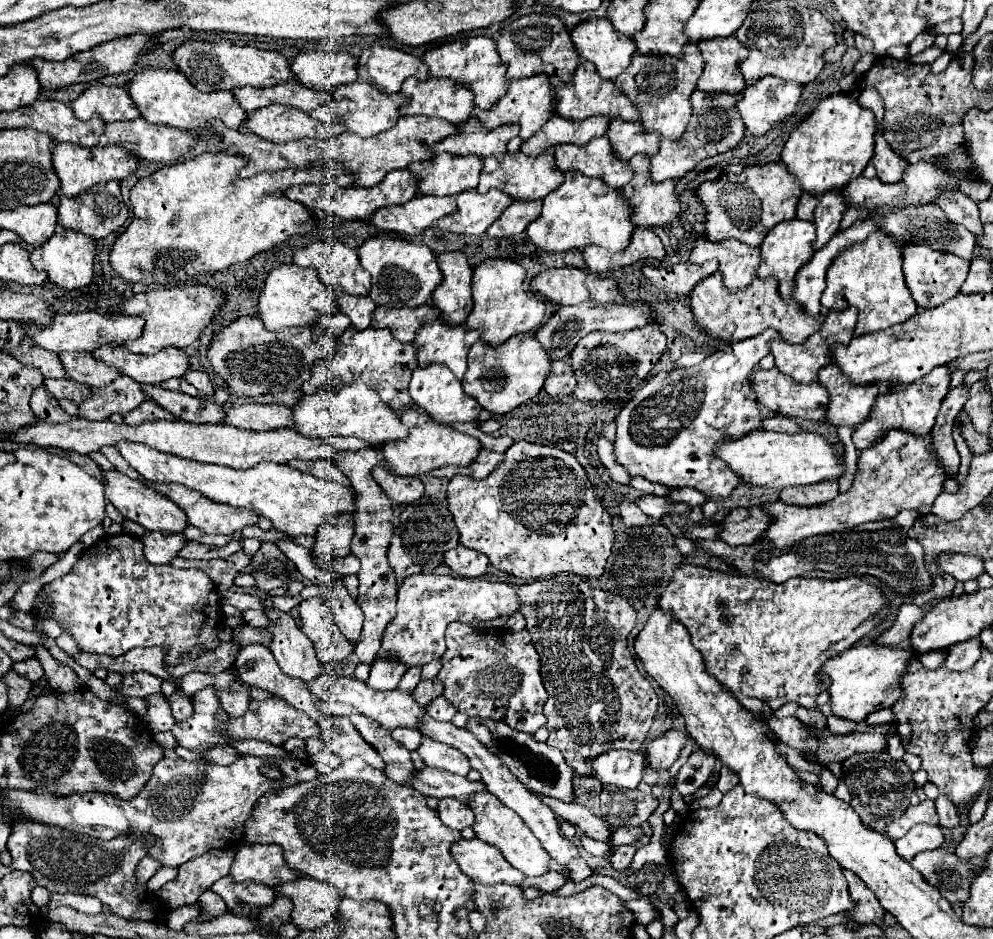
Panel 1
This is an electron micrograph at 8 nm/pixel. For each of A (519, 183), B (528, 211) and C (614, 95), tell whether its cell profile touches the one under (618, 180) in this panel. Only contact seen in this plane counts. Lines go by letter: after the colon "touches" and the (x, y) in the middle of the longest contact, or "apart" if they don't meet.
A: touches (554, 164)
B: apart
C: apart

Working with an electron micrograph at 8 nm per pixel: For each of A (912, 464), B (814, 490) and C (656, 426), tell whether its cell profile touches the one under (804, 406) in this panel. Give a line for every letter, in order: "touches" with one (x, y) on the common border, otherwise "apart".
A: apart
B: apart
C: touches (751, 387)

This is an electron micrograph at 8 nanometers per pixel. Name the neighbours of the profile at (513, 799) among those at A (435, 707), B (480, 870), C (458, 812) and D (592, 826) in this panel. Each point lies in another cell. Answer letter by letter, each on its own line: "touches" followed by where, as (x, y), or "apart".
A: touches (437, 719)
B: apart
C: apart
D: touches (547, 806)

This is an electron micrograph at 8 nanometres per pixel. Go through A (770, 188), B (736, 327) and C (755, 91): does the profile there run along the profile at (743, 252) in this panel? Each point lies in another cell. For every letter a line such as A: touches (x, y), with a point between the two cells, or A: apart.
A: touches (730, 238)
B: touches (733, 289)
C: apart

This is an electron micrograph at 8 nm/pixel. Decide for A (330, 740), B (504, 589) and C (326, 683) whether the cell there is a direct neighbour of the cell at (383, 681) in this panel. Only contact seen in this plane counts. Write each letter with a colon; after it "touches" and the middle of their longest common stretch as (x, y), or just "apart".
A: apart
B: touches (393, 660)
C: touches (377, 689)

